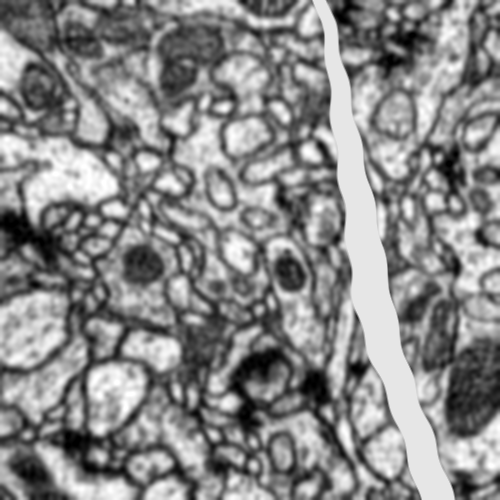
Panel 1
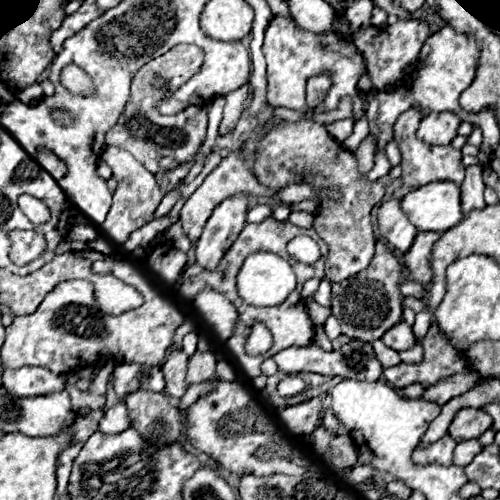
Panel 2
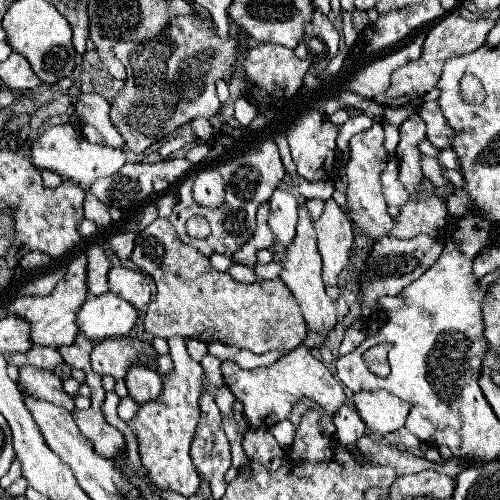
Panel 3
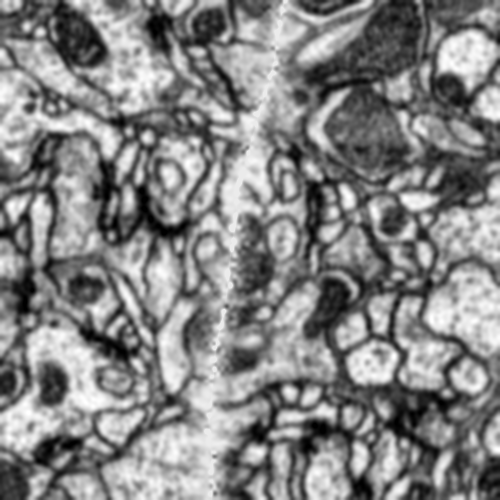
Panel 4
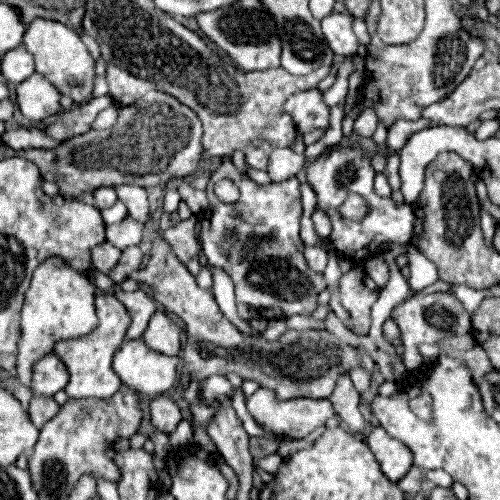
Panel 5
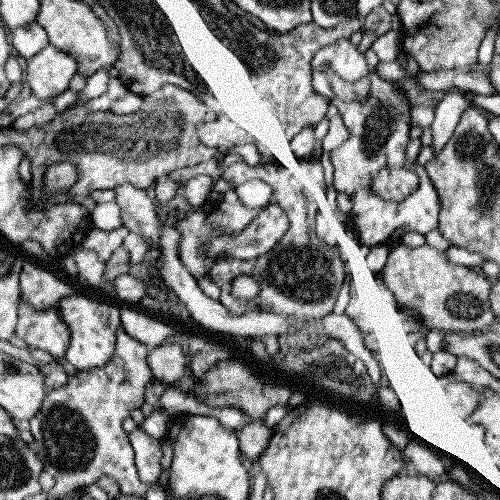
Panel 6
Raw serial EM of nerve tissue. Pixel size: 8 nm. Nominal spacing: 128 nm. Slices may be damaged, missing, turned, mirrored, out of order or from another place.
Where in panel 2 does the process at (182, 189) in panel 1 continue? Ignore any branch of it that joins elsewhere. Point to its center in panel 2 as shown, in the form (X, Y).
(356, 358)

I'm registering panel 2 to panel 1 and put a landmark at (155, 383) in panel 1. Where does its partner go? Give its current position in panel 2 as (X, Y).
(410, 192)

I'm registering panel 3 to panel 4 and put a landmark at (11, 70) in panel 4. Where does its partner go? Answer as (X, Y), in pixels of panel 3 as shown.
(490, 55)

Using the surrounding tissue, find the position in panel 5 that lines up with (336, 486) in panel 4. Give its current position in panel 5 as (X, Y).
(186, 495)

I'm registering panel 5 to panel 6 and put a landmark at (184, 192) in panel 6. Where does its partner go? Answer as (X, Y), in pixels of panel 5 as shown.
(184, 200)

